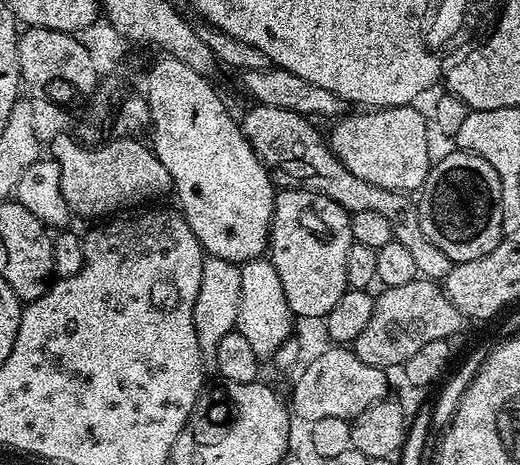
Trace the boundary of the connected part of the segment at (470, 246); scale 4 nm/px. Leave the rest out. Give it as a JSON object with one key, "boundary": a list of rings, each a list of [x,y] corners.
{"boundary":[[[451,150],[440,161],[433,163],[428,169],[424,184],[418,190],[418,199],[415,201],[418,222],[422,226],[422,234],[457,264],[470,262],[490,254],[494,246],[504,239],[502,230],[502,182],[498,182],[498,174],[486,158],[482,158],[473,152],[463,150]]]}

